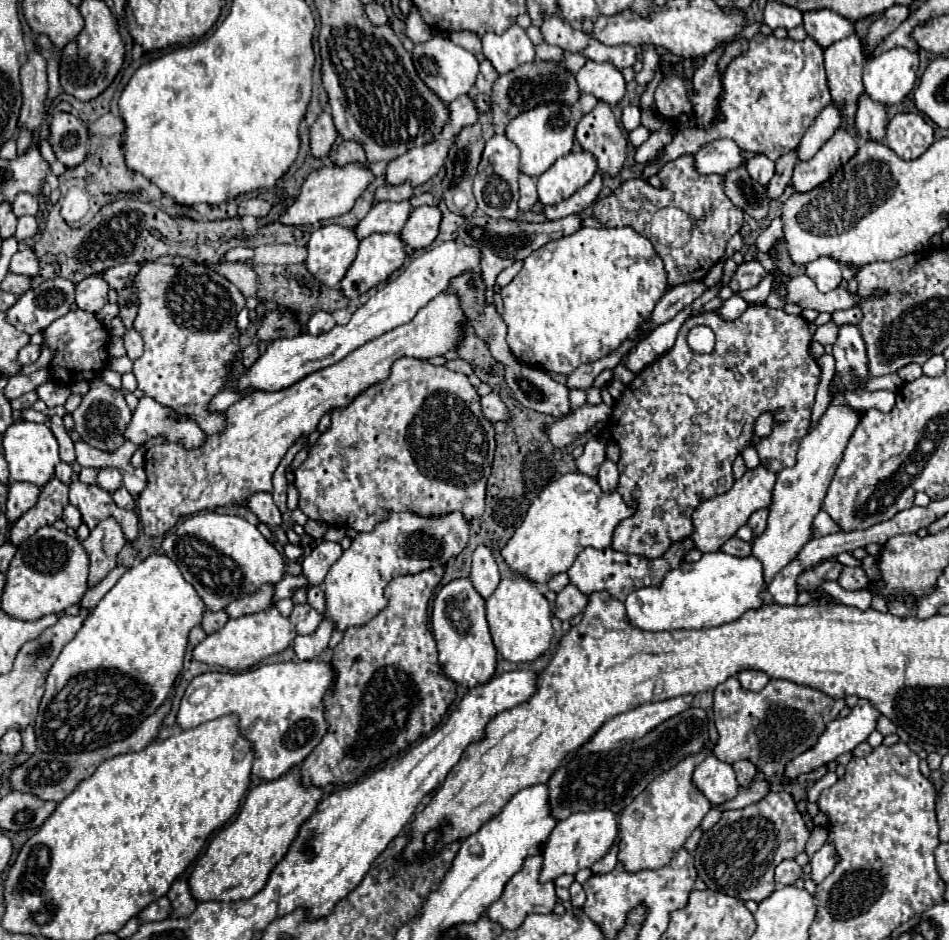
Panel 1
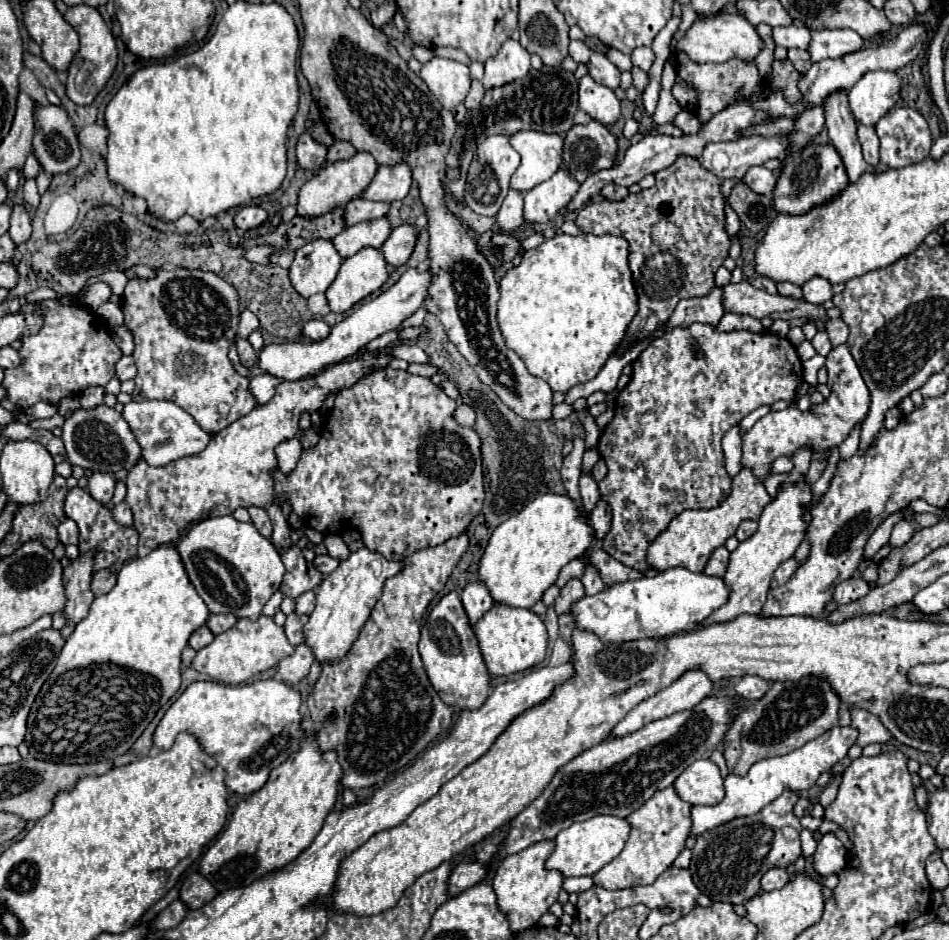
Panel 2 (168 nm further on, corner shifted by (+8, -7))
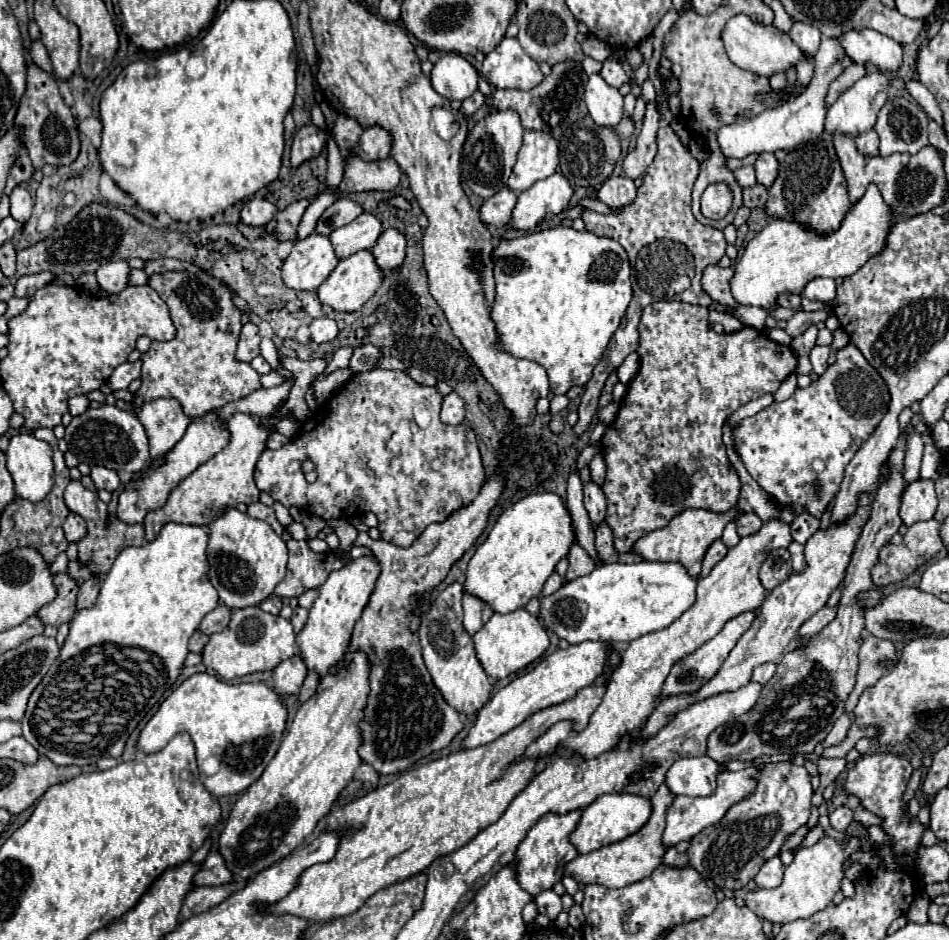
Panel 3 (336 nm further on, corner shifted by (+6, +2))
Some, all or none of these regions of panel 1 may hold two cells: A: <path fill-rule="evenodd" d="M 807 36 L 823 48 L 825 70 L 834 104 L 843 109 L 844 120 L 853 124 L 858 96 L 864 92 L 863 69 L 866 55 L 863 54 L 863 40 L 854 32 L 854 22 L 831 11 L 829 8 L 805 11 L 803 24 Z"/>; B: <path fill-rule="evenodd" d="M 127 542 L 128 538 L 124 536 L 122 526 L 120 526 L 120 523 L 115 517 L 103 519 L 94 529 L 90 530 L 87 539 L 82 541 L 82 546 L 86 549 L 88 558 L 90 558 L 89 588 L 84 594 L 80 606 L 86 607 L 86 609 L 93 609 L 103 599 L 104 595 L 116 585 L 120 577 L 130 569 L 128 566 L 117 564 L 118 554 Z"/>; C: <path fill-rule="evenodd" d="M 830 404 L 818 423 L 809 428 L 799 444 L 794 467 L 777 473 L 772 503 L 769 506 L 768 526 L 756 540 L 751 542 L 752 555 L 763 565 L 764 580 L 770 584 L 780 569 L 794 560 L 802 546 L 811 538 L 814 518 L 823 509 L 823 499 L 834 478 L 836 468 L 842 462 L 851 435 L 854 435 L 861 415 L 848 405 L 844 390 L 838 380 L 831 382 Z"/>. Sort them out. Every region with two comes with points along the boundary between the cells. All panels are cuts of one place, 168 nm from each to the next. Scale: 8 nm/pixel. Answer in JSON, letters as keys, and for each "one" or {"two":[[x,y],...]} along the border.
{"A":{"two":[[854,33],[848,34],[844,38],[839,38],[823,48]]},"B":{"two":[[116,563],[96,584],[89,587]]},"C":"one"}

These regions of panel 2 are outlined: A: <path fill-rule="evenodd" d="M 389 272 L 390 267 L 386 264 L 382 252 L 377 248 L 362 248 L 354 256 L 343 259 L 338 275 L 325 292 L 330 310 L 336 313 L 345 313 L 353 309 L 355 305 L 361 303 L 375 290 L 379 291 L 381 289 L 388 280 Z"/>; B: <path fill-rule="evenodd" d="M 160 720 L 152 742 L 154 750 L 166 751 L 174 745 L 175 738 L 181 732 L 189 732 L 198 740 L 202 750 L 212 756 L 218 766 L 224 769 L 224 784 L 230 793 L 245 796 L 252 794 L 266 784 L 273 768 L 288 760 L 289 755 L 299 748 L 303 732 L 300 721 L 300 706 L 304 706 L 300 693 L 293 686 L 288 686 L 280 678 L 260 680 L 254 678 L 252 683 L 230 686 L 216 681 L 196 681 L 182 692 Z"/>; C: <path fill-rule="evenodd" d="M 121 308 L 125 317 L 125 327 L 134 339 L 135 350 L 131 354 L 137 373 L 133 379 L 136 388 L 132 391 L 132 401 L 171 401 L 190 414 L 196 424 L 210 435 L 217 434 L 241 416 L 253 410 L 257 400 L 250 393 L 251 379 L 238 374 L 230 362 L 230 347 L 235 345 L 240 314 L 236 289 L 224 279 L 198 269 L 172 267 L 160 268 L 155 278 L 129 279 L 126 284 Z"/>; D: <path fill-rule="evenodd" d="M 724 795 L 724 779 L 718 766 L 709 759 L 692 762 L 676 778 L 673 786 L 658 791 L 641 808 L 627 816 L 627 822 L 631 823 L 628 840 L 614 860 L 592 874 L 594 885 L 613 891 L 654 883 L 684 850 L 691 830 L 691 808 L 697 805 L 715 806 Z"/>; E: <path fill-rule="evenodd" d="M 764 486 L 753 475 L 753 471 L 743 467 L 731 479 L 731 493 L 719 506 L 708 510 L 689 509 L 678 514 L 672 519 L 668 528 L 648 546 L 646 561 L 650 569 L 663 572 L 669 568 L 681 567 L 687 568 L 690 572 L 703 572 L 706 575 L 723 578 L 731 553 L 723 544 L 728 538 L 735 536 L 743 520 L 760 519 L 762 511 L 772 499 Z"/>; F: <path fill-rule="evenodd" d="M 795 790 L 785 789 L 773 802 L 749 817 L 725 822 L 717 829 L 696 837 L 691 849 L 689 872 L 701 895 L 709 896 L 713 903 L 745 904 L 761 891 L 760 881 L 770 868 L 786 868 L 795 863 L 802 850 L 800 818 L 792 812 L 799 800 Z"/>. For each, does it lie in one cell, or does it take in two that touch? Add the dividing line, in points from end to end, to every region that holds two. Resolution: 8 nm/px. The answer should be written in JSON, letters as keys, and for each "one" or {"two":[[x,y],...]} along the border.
{"A":"one","B":"one","C":"one","D":{"two":[[673,786],[673,789],[692,806]]},"E":{"two":[[722,545],[709,556],[703,571]]},"F":"one"}

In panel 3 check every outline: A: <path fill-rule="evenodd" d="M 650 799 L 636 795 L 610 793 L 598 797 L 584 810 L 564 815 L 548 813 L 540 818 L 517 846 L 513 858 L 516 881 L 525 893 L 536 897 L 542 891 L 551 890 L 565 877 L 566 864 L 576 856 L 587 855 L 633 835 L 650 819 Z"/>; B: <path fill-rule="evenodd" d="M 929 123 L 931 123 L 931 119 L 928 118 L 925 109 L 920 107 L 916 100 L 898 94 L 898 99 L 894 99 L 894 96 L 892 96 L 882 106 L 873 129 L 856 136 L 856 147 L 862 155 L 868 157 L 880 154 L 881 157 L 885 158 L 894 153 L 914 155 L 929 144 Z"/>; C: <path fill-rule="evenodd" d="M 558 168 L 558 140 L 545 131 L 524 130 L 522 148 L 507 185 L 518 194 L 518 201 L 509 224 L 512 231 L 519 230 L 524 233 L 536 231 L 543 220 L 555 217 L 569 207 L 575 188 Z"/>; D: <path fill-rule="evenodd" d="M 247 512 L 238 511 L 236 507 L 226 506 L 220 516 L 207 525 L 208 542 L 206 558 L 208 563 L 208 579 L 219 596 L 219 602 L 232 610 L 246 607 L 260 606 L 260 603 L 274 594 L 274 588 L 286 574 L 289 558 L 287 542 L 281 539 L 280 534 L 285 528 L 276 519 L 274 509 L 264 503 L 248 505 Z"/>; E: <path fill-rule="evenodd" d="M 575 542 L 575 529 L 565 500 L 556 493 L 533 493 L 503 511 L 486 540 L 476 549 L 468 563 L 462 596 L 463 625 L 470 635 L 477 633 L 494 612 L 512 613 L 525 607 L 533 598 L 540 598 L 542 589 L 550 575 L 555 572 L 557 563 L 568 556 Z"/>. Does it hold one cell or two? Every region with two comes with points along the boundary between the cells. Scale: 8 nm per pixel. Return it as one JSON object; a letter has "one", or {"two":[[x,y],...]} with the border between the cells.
{"A":{"two":[[581,810],[575,827],[568,834],[569,842],[579,853]]},"B":{"two":[[873,127],[879,140],[879,153]]},"C":{"two":[[557,169],[544,178],[536,180],[518,194]]},"D":{"two":[[246,512],[254,518],[263,520],[279,535]]},"E":{"two":[[465,590],[479,596],[494,611]]}}

